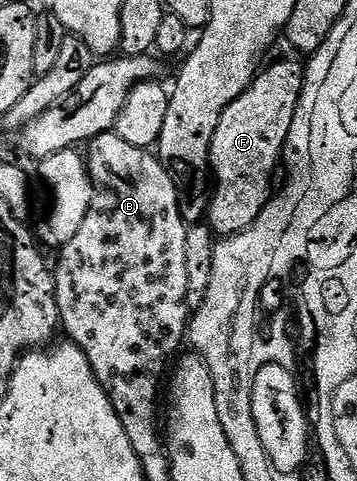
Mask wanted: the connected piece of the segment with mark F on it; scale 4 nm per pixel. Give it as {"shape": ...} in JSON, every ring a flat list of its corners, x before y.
{"shape":[[294,60,269,64,254,77,250,89,220,114,220,126,216,126,216,134,212,134,210,170,213,183,218,185,212,188,208,221,222,238,235,236,252,226,260,210,270,201,270,183,274,180,274,171,279,171,282,151,296,118,304,79,303,65]]}

